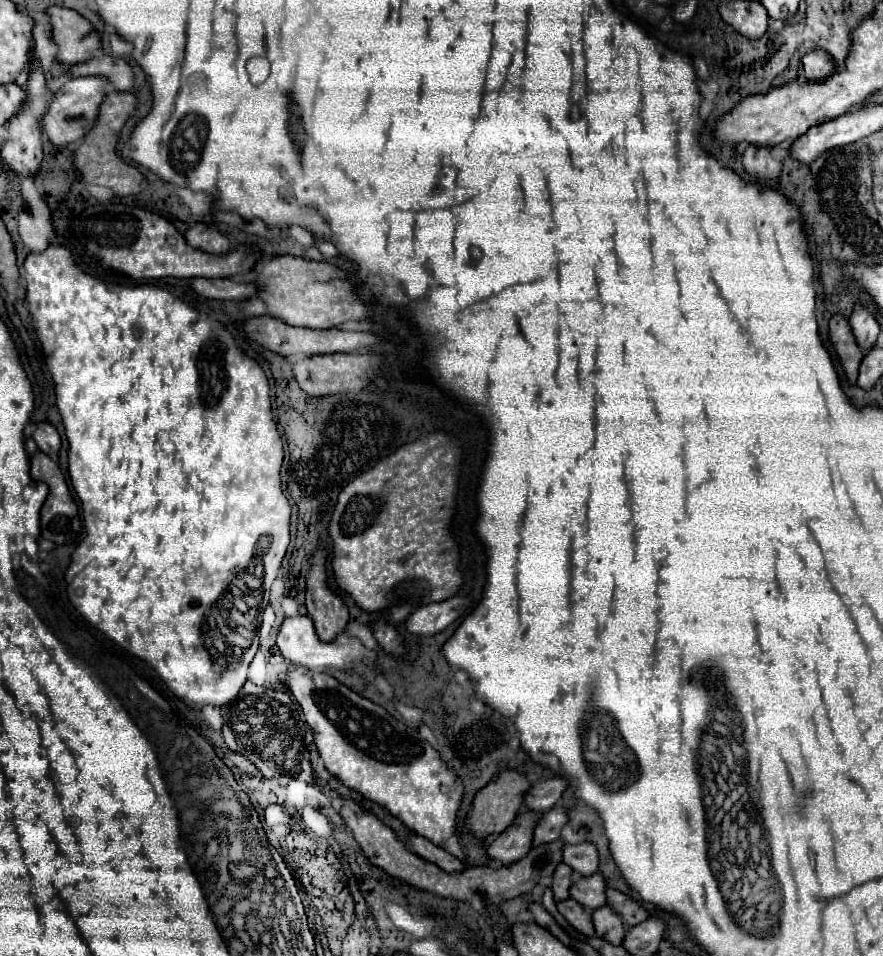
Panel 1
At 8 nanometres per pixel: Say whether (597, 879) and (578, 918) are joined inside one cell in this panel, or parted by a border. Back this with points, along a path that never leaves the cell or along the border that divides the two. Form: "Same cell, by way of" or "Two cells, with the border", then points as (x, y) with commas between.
Two cells, with the border (570, 897), (577, 900), (579, 904), (582, 904), (583, 906), (588, 907), (588, 909), (593, 910)

